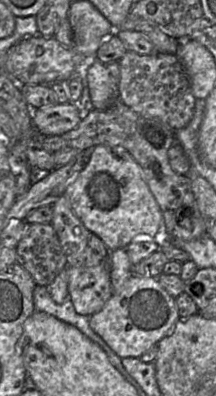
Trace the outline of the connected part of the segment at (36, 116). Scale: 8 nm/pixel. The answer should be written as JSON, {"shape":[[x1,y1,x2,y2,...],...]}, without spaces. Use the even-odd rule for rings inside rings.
{"shape":[[56,103,33,109,32,124,42,136,61,136,81,122,74,103]]}

